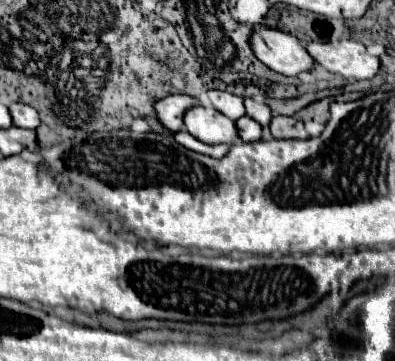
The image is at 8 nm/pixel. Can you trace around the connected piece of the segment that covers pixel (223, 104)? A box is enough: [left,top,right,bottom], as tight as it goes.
[208,90,244,120]

